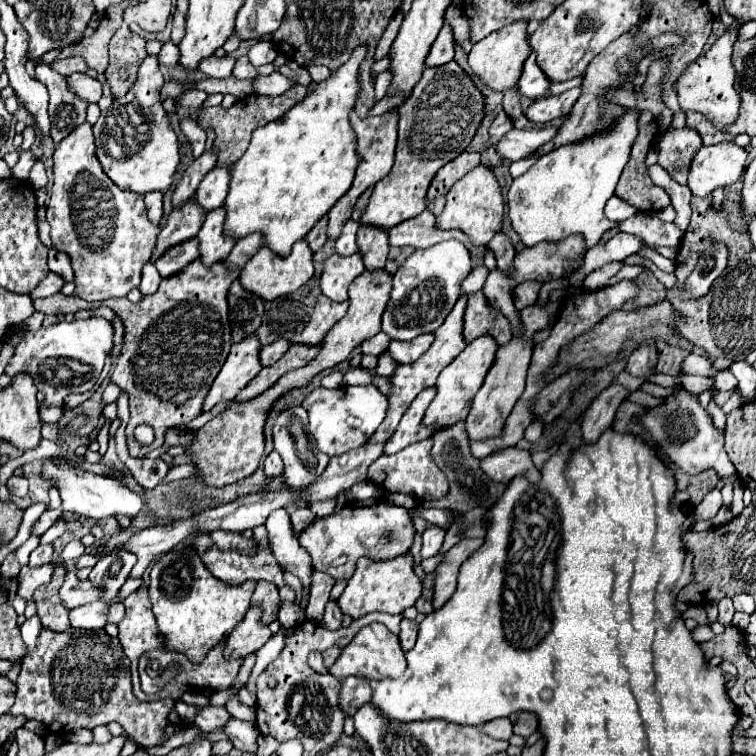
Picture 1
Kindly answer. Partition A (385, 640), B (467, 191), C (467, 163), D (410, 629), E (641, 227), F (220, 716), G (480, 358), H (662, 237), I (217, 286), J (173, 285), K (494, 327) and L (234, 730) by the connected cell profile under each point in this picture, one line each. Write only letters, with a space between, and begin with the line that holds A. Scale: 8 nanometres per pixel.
A
B
C
D
E H
F
G
I J
K
L

